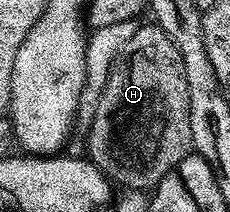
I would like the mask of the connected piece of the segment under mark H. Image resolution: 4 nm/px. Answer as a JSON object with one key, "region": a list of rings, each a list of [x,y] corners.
{"region":[[[156,22],[142,23],[131,34],[131,42],[123,46],[117,55],[109,81],[99,98],[99,110],[95,110],[95,122],[87,141],[87,156],[94,166],[109,177],[110,181],[127,184],[131,188],[152,189],[185,156],[194,151],[187,94],[187,70],[183,70],[183,54]]]}

